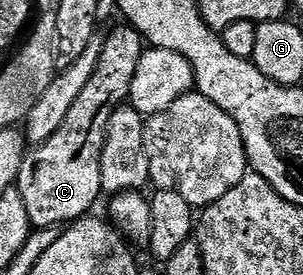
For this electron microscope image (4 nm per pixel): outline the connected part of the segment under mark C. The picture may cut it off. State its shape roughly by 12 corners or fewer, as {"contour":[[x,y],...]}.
{"contour":[[121,24],[64,124],[22,162],[31,227],[62,228],[103,197],[108,120],[144,49]]}

